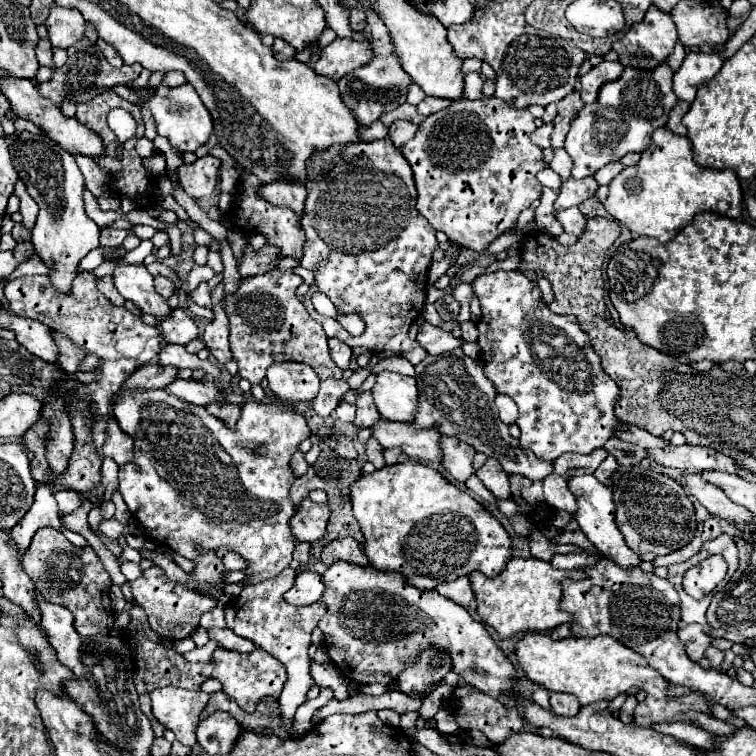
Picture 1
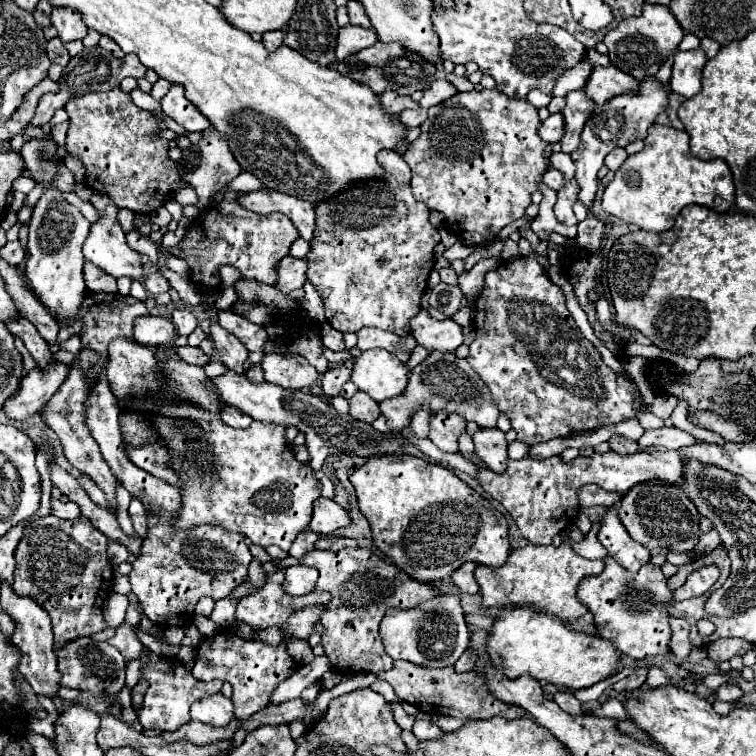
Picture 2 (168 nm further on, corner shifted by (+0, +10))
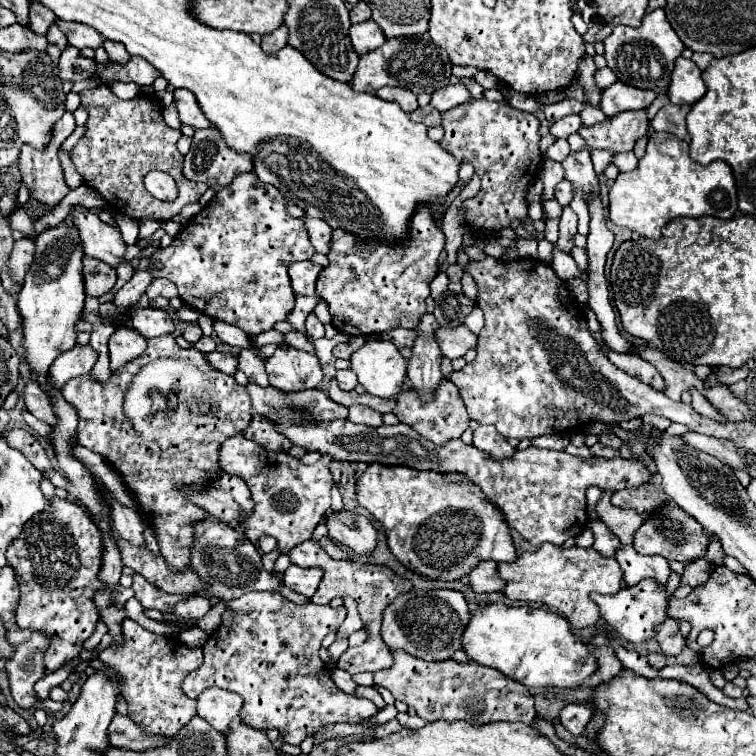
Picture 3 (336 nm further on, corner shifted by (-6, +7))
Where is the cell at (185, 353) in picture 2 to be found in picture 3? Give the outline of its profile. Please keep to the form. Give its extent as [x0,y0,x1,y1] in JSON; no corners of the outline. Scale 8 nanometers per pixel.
[205,351,237,375]

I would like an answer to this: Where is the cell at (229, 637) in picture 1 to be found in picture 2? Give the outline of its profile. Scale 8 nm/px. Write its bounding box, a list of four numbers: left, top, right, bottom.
[195,616,217,636]

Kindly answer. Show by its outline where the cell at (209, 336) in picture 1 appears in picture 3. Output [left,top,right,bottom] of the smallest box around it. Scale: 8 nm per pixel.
[237,349,269,387]

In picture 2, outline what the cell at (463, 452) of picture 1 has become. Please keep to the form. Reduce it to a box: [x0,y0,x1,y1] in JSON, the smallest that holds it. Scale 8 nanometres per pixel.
[429,410,467,452]

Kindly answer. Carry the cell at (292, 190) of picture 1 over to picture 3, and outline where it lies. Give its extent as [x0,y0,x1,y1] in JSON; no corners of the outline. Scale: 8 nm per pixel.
[301,215,331,253]

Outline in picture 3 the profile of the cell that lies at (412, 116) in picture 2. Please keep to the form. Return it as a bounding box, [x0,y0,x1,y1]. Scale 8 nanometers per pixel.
[409,105,441,127]

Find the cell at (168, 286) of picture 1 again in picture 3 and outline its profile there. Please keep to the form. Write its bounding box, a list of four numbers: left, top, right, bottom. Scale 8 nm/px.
[147,279,177,299]

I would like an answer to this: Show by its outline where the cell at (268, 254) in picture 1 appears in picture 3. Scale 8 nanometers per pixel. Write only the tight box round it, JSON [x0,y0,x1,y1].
[151,171,315,337]

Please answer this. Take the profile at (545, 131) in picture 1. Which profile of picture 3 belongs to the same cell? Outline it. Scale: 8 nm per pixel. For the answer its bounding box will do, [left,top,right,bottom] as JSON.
[551,115,581,139]

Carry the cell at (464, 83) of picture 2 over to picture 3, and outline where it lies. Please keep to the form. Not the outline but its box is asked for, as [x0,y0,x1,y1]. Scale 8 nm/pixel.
[451,77,485,97]

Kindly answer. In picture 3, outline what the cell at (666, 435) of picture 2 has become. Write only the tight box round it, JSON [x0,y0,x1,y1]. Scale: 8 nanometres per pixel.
[681,433,747,471]

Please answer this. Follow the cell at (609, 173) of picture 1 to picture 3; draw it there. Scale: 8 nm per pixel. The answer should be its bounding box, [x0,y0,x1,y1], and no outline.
[611,151,637,173]

